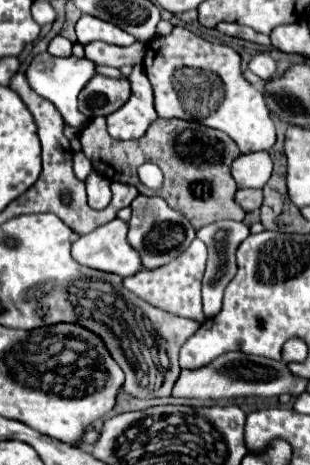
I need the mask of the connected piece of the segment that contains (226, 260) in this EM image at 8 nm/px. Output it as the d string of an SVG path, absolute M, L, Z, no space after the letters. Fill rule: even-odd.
M216 221L196 231L196 237L202 239L208 247L208 265L202 285L230 283L230 279L236 275L234 253L248 235L248 227L238 221Z

